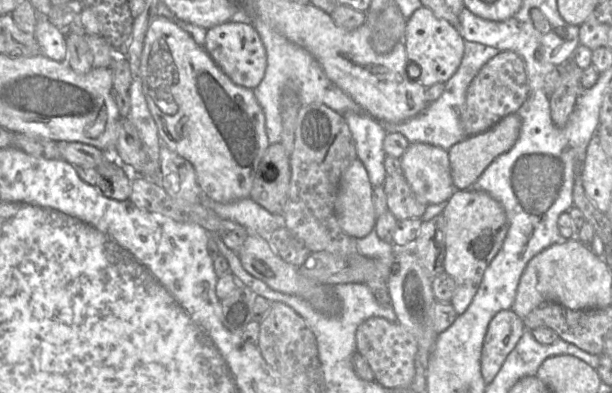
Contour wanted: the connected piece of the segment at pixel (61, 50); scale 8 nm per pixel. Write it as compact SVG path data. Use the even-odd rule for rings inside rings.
M40 16L34 36L40 46L41 54L58 62L66 62L66 32L54 26L47 16Z

